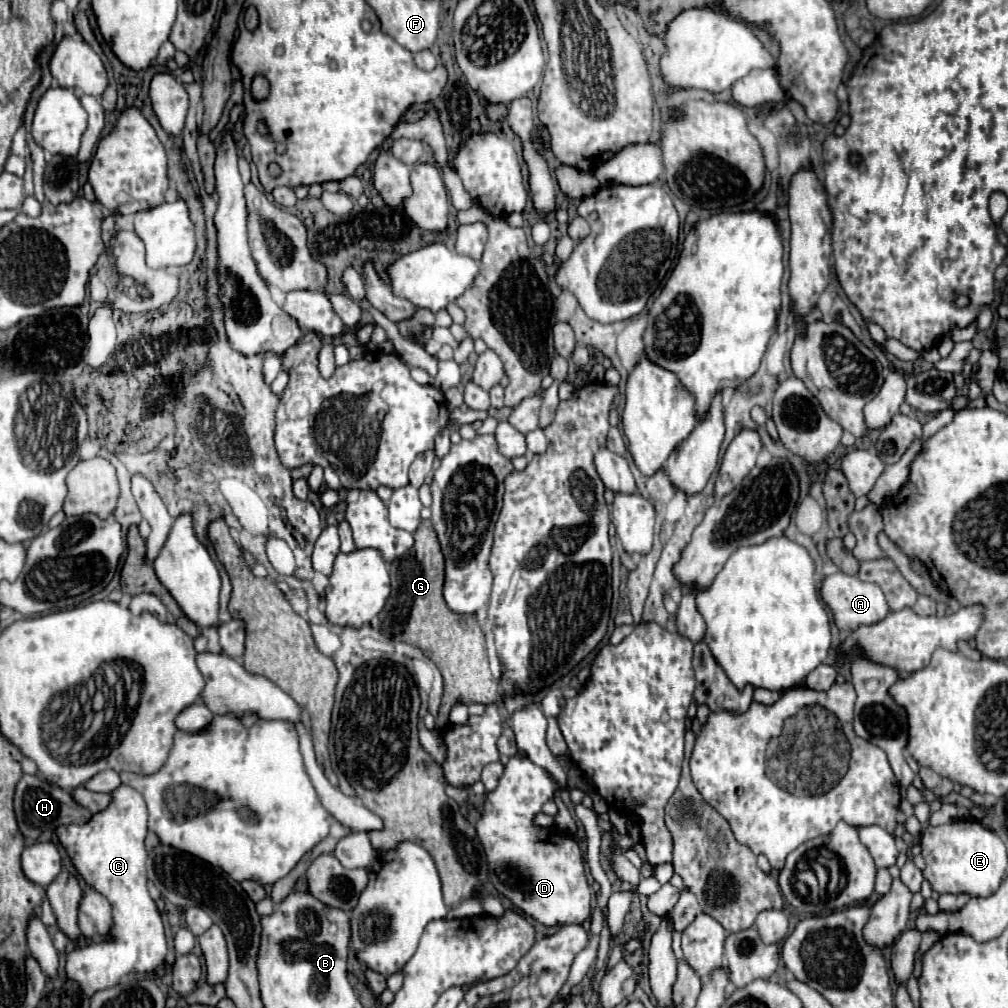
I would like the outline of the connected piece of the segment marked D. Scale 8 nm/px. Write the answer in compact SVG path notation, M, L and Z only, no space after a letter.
M523 752L513 756L501 776L499 786L487 794L483 816L477 820L477 836L487 854L489 882L503 894L515 908L521 908L525 916L535 918L543 926L563 926L563 924L583 924L591 916L591 886L585 876L585 862L581 846L573 836L553 832L535 824L535 816L541 806L553 797L555 782L541 766L535 766Z

